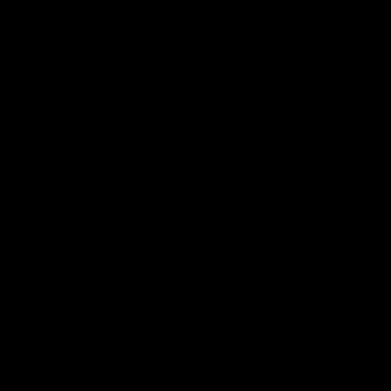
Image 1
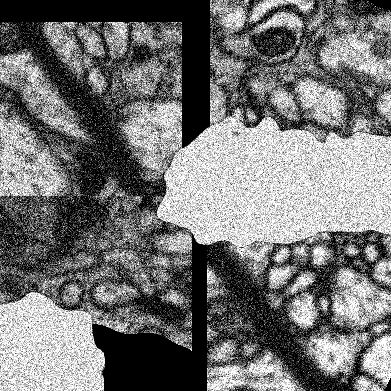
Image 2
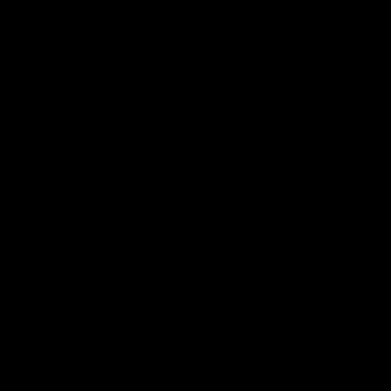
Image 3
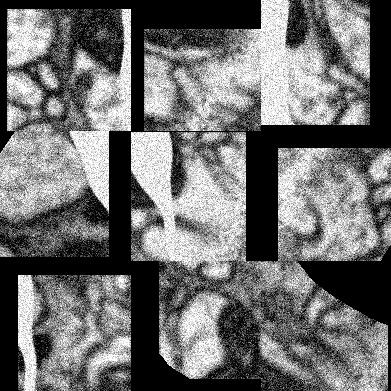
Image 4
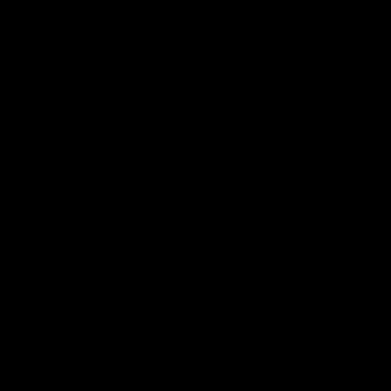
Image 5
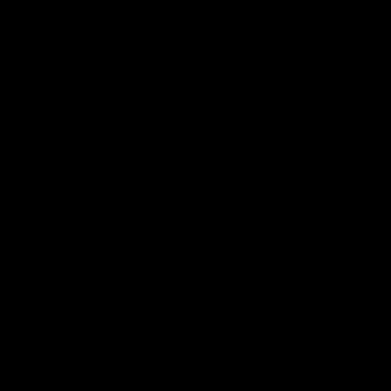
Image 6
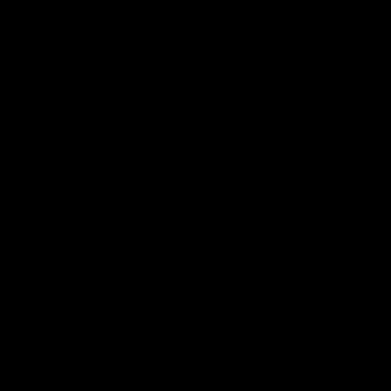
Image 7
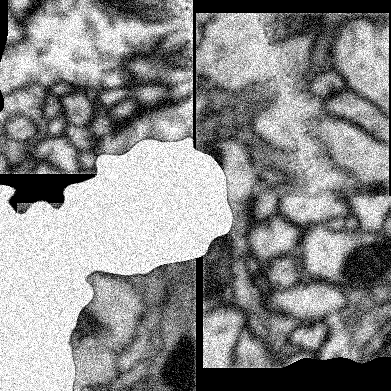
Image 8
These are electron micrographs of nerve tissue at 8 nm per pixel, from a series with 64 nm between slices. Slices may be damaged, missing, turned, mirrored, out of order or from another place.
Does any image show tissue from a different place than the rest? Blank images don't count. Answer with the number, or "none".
none

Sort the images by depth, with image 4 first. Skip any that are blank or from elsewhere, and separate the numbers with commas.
4, 8, 2

